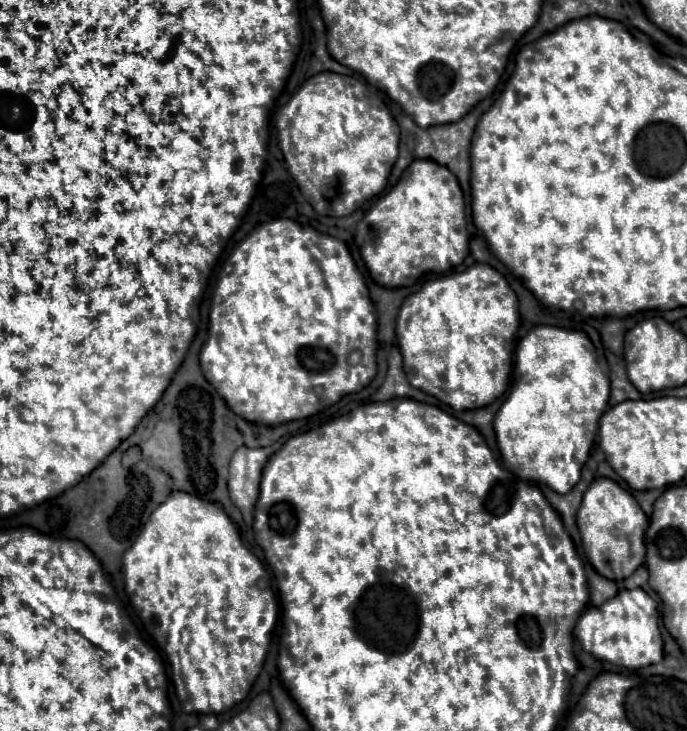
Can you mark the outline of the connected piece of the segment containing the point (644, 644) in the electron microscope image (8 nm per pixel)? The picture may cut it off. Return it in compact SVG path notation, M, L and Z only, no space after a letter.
M622 589L616 597L608 599L600 607L592 607L582 613L576 623L574 635L582 643L582 649L596 659L638 669L662 661L662 635L658 629L658 603L642 589Z

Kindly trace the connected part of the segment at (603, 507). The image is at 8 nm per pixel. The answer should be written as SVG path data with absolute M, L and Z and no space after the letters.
M596 477L592 481L588 491L584 493L576 523L582 535L586 557L602 577L622 583L644 563L644 531L648 527L648 517L632 497L632 493L622 489L616 481L606 477Z

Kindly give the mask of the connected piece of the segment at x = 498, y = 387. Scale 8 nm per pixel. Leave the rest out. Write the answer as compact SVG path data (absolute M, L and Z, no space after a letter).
M474 265L464 273L458 275L448 275L448 277L437 277L426 282L416 295L410 295L398 313L396 322L396 337L398 347L402 351L404 357L404 373L408 377L408 383L416 389L422 389L430 395L434 395L436 399L440 399L442 403L448 403L452 409L456 411L464 411L464 409L480 409L484 405L490 405L492 401L496 401L508 387L508 373L512 369L512 353L514 353L514 335L518 331L518 301L516 301L516 293L508 287L506 279L496 273L492 267L488 265Z

